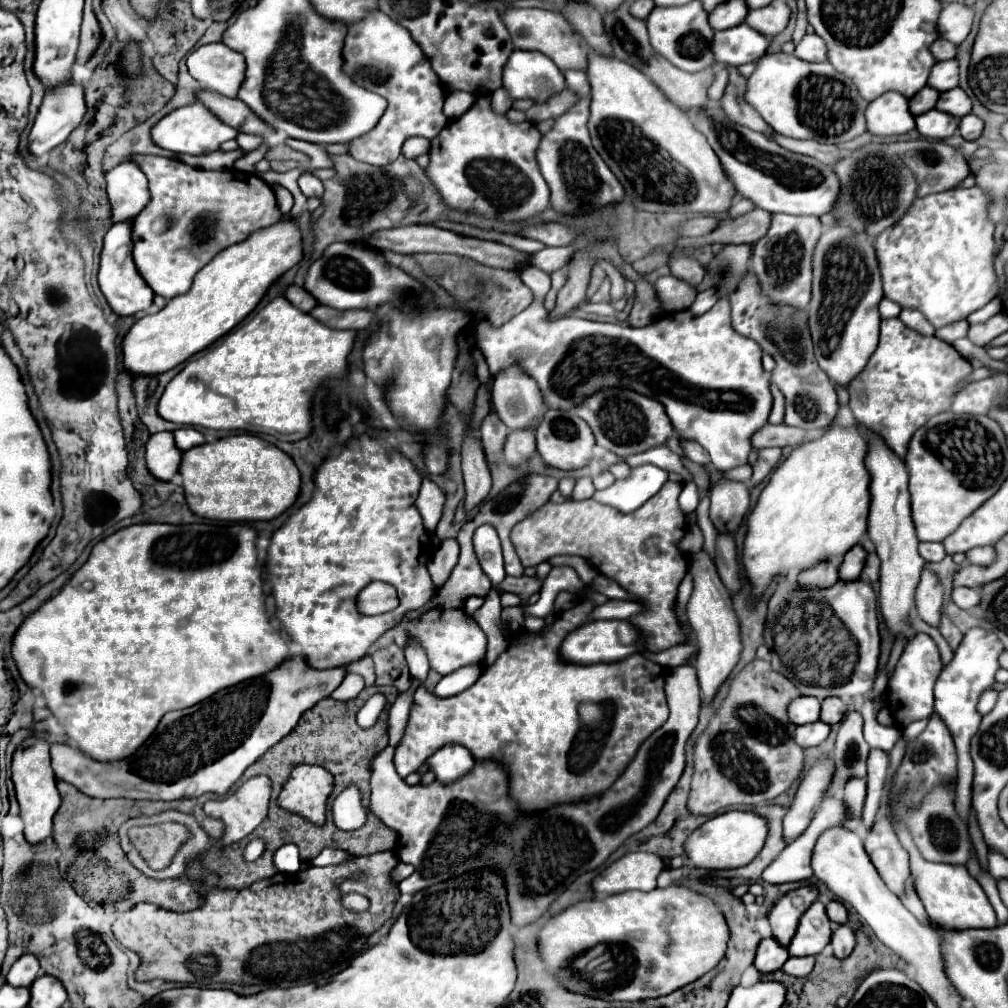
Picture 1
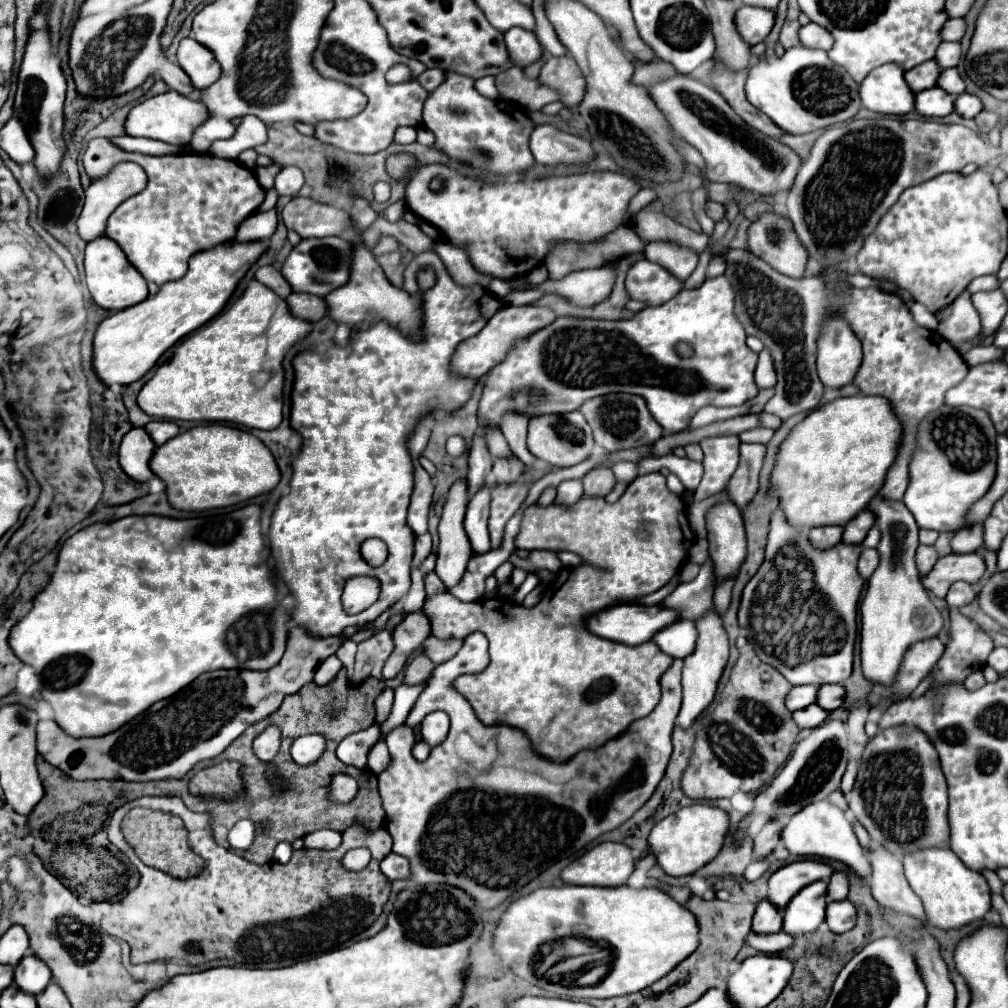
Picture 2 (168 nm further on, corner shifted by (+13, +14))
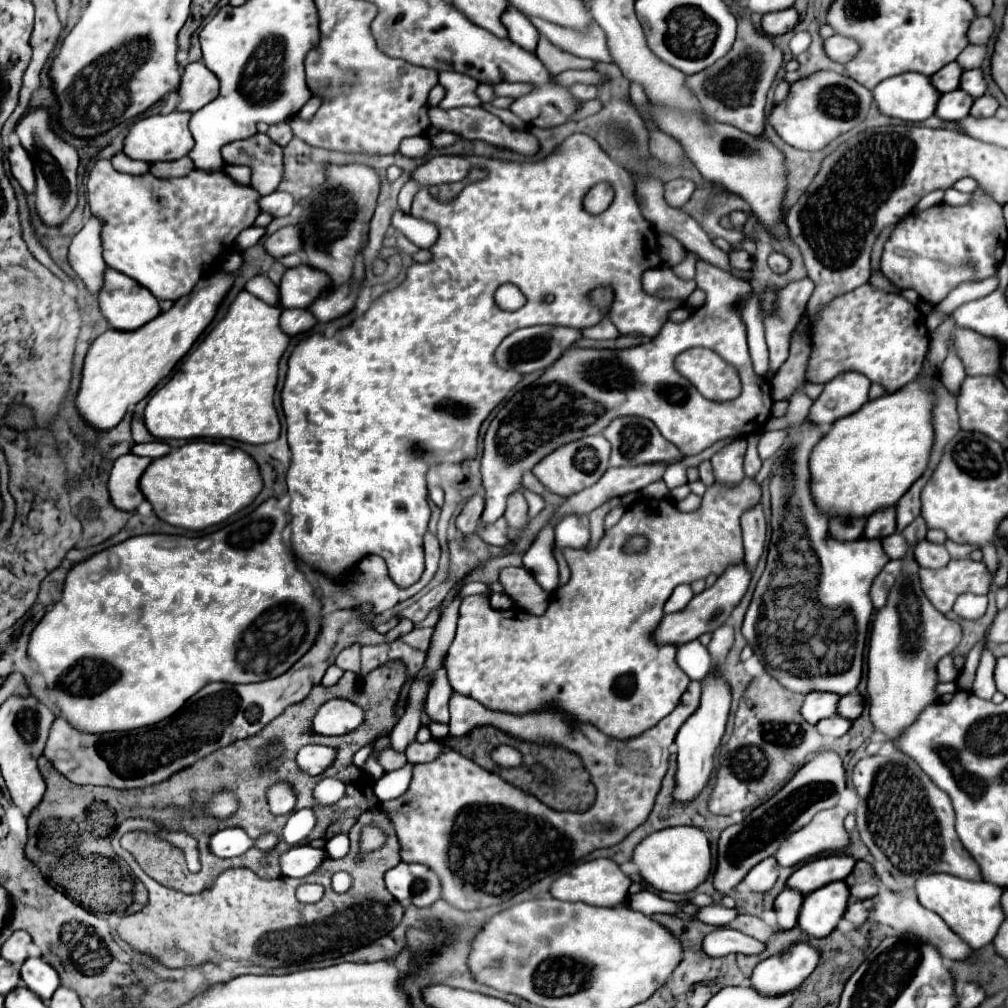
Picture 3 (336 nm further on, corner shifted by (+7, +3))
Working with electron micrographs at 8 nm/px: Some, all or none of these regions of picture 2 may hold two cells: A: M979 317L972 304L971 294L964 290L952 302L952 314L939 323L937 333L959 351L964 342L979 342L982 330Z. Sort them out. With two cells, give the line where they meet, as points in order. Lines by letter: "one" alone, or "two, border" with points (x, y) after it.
A: one

